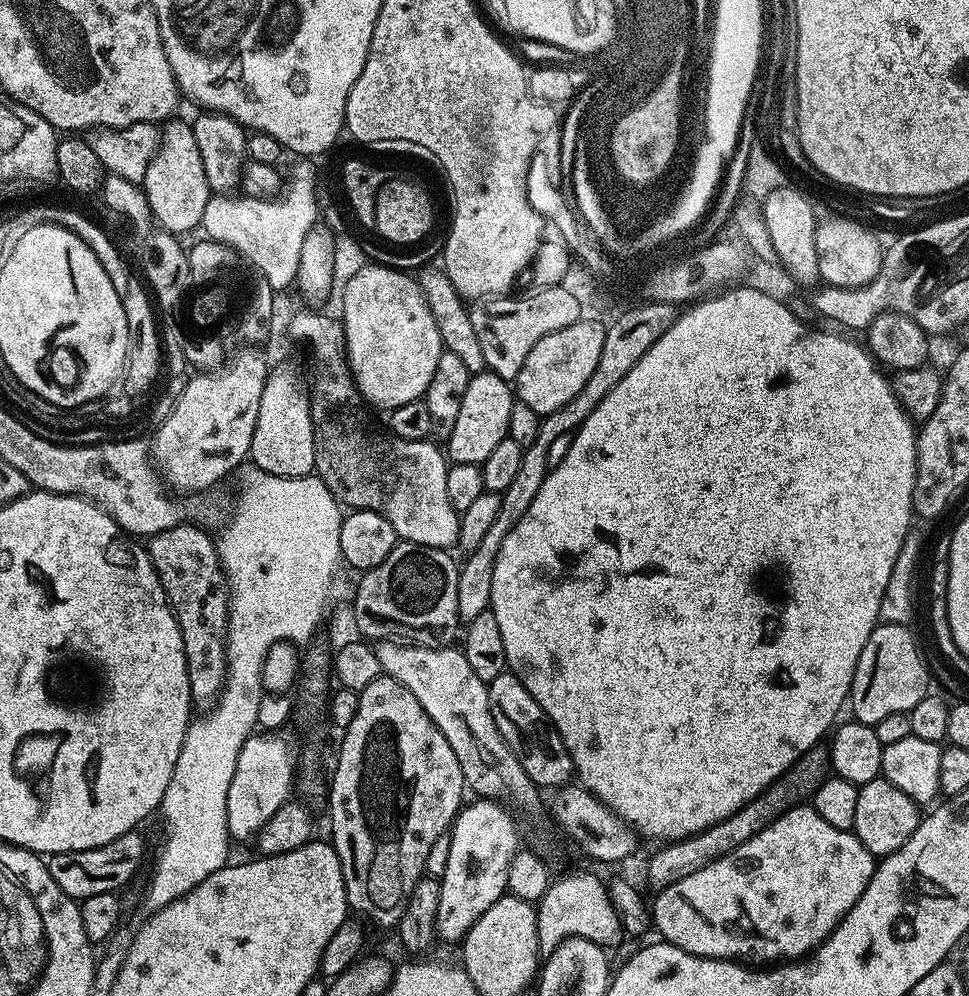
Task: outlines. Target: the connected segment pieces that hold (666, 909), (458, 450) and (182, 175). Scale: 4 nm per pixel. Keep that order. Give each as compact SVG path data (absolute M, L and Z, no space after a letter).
M811 806L791 808L789 812L782 814L774 822L767 824L761 832L754 834L754 838L750 838L746 842L742 842L742 846L730 850L730 854L710 862L710 866L702 866L702 870L689 874L686 878L678 878L678 882L674 882L670 886L659 889L655 893L656 901L653 899L650 904L652 922L655 931L657 933L660 931L664 935L661 937L667 943L686 950L692 956L701 956L711 960L734 960L737 962L752 962L748 960L796 962L815 952L816 947L839 926L844 915L854 906L854 902L858 902L858 898L862 898L862 890L866 890L877 863L877 857L872 856L870 850L866 850L866 846L862 846L862 842L856 837L855 832L838 830L838 826L830 826L830 822L825 822Z
M490 371L477 372L462 394L462 406L454 430L446 438L446 456L452 464L484 464L498 442L508 439L510 410L514 403L514 388L509 381Z
M172 118L161 127L158 132L158 143L150 158L150 164L146 166L143 189L148 199L148 205L152 211L152 219L163 231L173 234L188 232L191 228L199 229L203 218L203 211L210 197L210 189L206 182L206 172L202 170L202 154L198 154L198 146L194 142L194 130L186 119L176 120Z

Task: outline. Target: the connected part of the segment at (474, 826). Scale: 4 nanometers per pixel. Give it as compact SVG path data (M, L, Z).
M465 803L450 828L450 858L446 858L446 870L439 877L440 897L434 935L437 941L463 941L474 922L508 892L508 863L518 850L513 817L502 804L476 803L480 804Z

